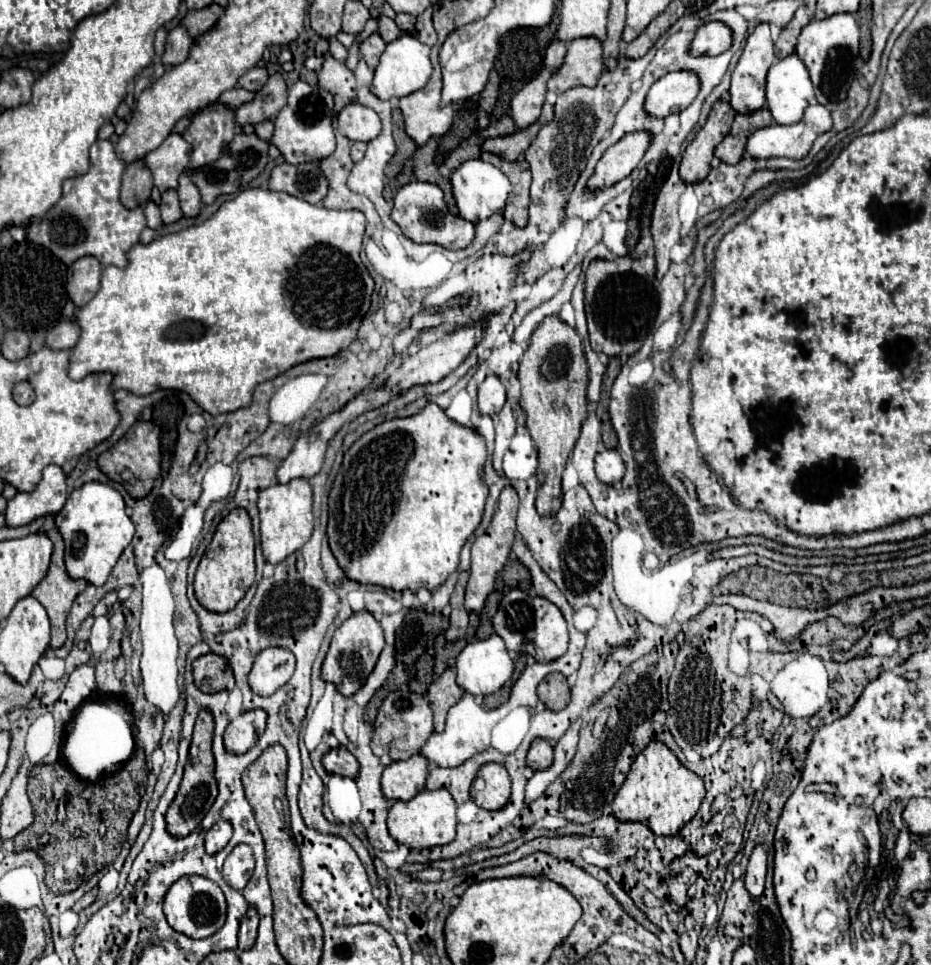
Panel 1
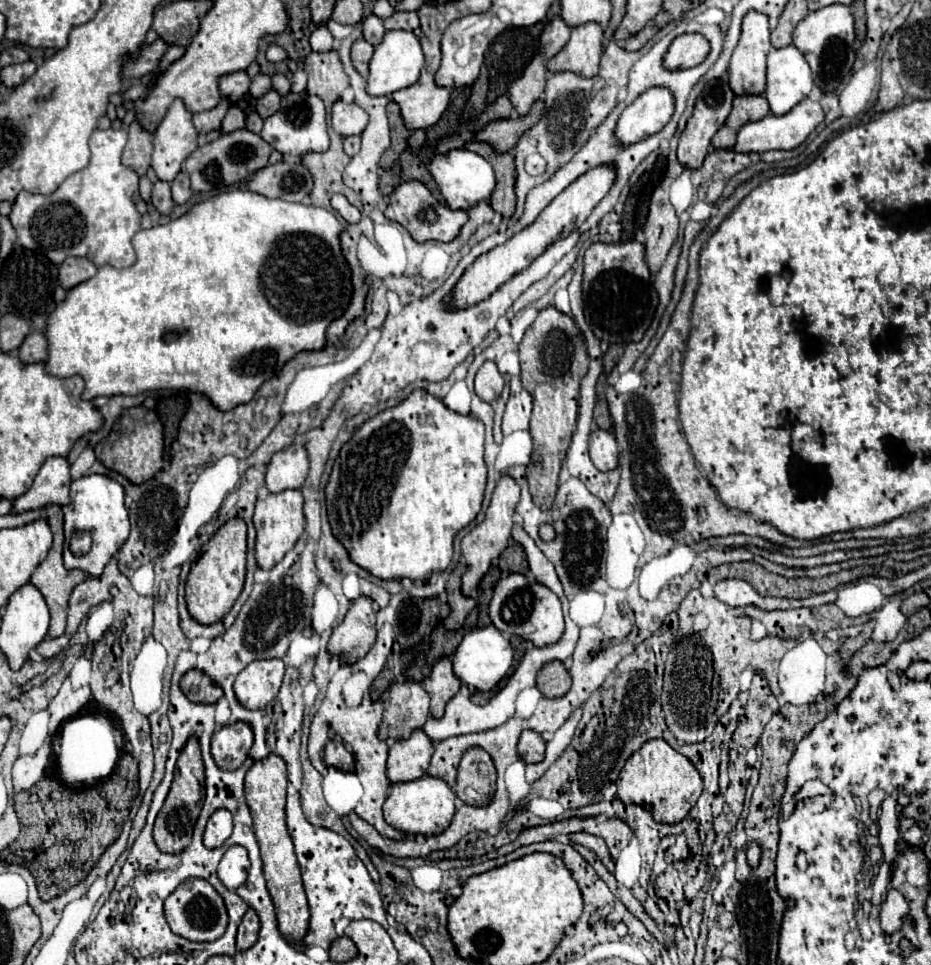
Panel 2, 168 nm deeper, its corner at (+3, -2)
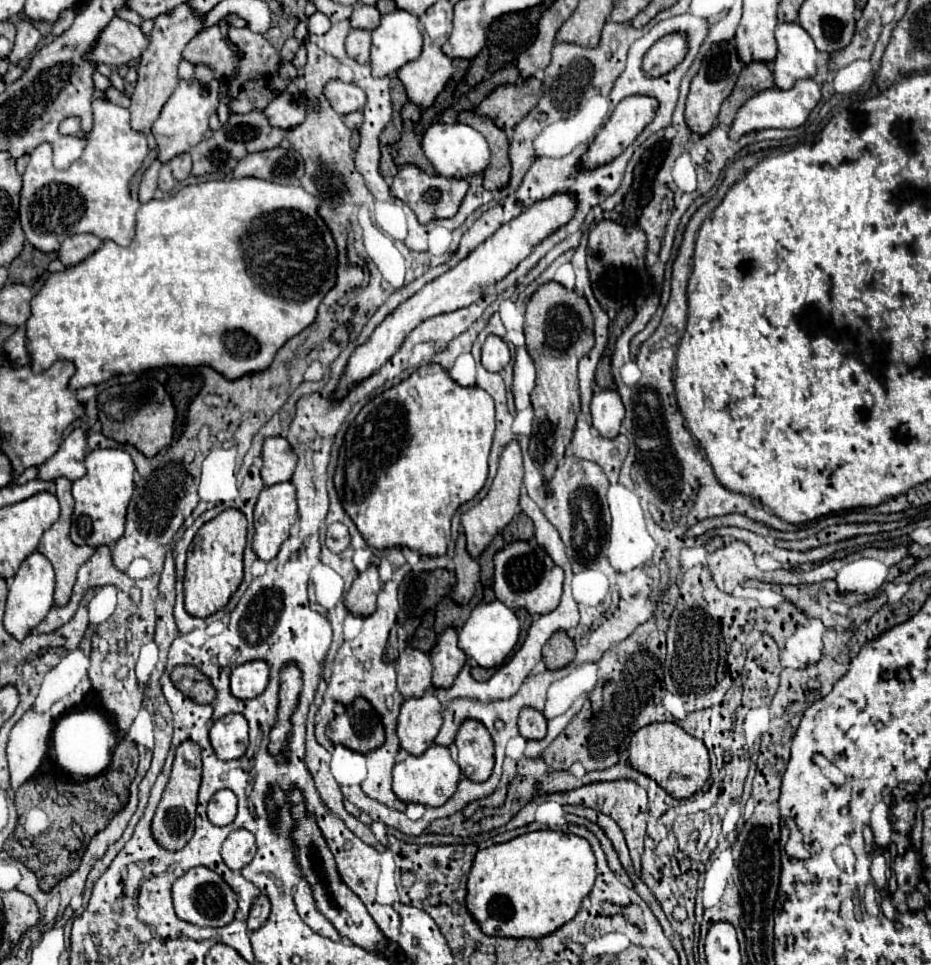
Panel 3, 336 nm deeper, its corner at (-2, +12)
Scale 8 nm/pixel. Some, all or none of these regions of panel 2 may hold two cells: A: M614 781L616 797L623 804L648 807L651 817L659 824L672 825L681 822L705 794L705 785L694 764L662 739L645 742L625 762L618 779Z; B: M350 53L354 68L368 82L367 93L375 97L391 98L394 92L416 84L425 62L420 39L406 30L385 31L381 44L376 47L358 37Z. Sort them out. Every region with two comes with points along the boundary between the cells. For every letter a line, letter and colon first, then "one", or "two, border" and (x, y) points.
A: one
B: two, border (375, 47), (370, 58), (369, 71), (366, 78)

